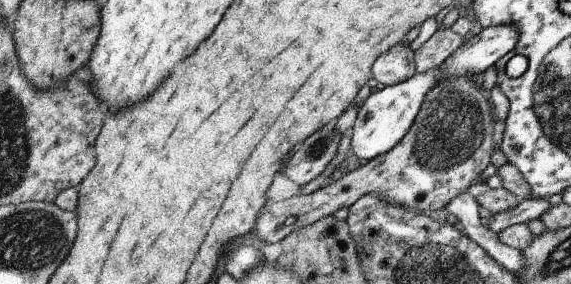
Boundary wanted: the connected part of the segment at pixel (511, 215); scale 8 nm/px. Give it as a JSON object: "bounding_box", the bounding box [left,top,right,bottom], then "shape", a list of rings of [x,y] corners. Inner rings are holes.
{"bounding_box":[489,198,551,234],"shape":[[[531,198],[523,199],[520,201],[517,208],[513,210],[507,210],[507,212],[501,212],[501,214],[494,214],[489,218],[491,222],[489,225],[489,233],[498,234],[501,230],[509,226],[513,226],[519,223],[528,223],[530,220],[535,220],[543,216],[551,205],[548,198]]]}

